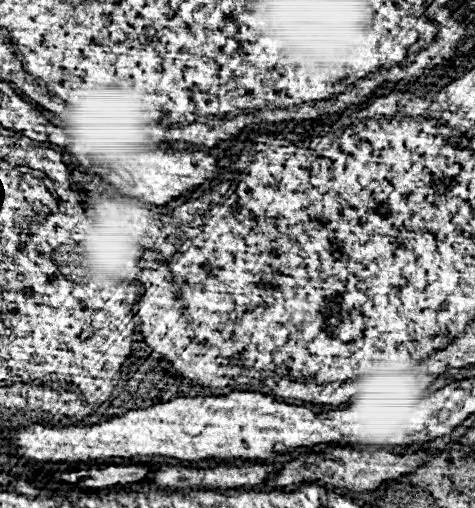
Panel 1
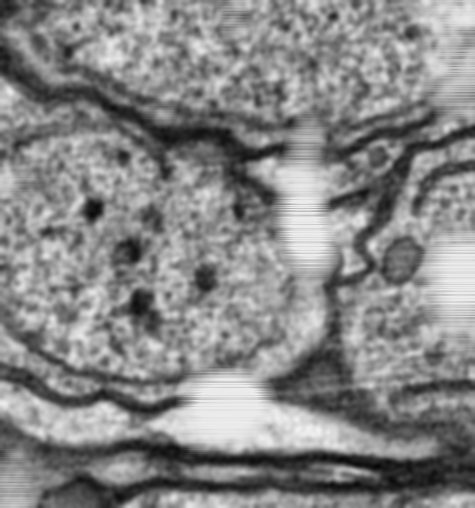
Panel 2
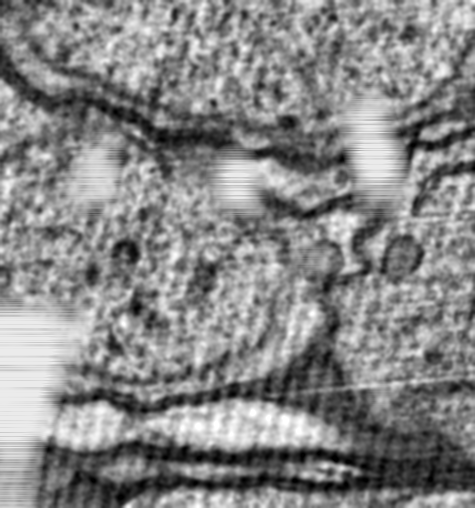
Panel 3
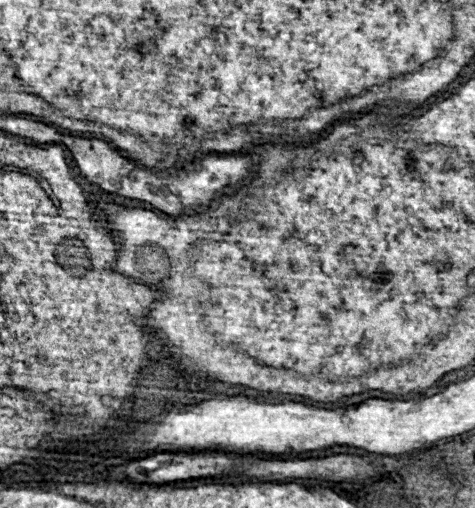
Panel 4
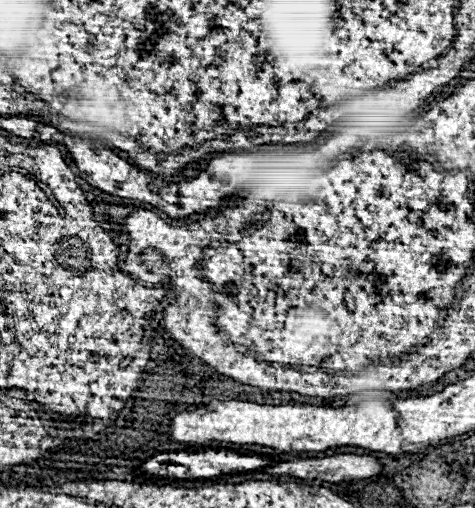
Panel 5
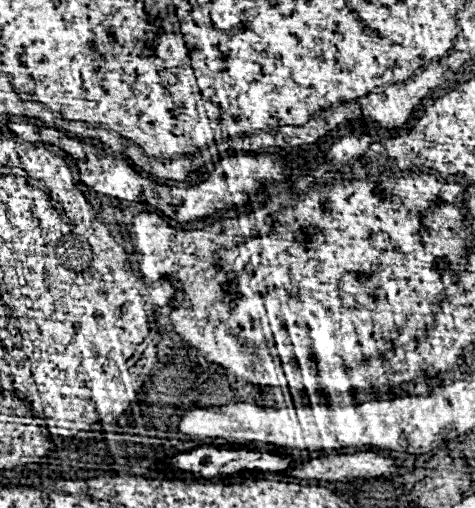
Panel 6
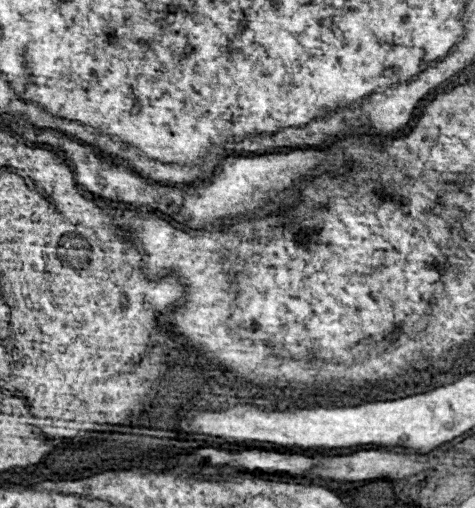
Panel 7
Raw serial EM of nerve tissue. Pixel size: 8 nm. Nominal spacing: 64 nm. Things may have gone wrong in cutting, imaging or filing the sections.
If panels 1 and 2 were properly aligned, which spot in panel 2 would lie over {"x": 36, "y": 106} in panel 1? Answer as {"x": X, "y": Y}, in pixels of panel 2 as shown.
{"x": 438, "y": 106}

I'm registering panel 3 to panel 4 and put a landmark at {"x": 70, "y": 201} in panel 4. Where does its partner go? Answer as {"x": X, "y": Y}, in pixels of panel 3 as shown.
{"x": 404, "y": 201}

